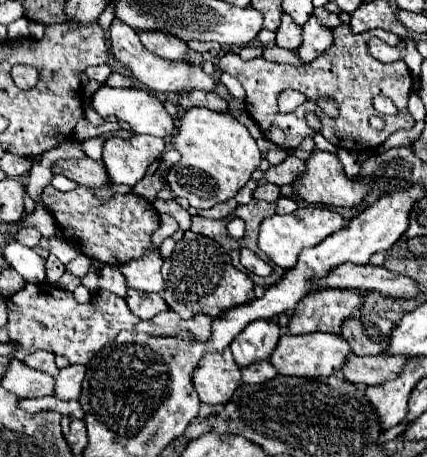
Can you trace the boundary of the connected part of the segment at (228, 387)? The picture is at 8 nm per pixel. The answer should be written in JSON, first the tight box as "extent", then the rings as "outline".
{"extent":[192,348,240,404],"outline":[[[230,348],[224,352],[210,350],[202,356],[198,368],[192,372],[192,384],[206,404],[224,404],[232,398],[240,384],[240,368],[236,366]]]}

